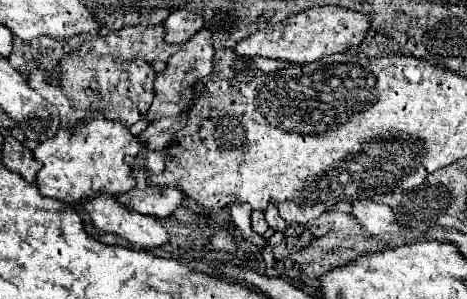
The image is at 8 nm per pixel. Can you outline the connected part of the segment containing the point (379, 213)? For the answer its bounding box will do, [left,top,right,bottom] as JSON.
[350,200,396,234]

